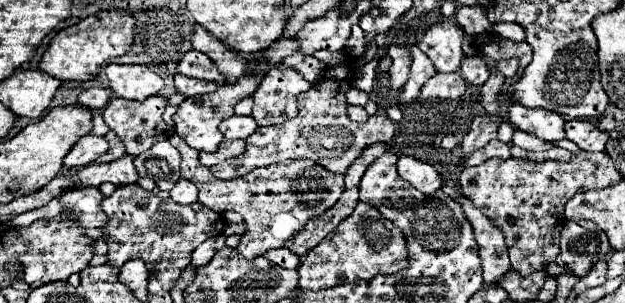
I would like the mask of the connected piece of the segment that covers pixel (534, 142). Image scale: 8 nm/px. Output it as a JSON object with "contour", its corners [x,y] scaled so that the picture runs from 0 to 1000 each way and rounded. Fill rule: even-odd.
{"contour":[[[824,432],[821,472],[837,485],[840,498],[872,498],[872,492],[885,492],[888,485],[882,465],[866,465],[862,452],[853,452],[850,439],[837,439],[837,432]]]}

